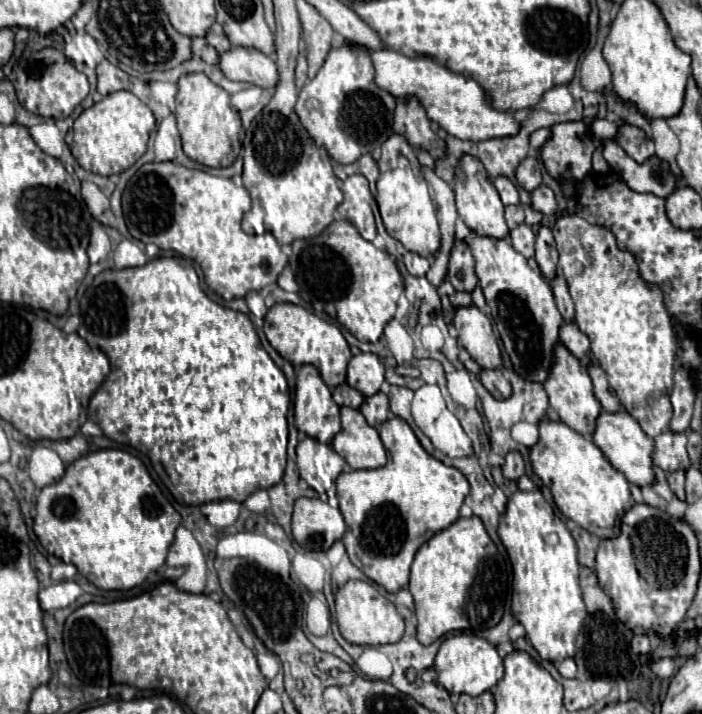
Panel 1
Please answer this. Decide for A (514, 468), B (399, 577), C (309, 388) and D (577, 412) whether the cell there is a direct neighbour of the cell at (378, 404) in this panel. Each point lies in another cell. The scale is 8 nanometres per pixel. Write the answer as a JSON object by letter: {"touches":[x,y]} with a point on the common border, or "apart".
{"A":"apart","B":{"touches":[382,421]},"C":"apart","D":"apart"}

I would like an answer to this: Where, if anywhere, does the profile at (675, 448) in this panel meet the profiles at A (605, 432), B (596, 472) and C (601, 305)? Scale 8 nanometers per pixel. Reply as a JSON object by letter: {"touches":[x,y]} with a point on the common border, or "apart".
{"A":{"touches":[653,453]},"B":"apart","C":{"touches":[660,433]}}

